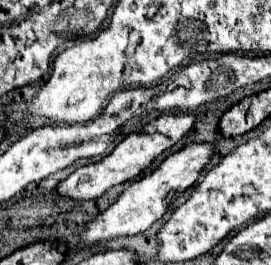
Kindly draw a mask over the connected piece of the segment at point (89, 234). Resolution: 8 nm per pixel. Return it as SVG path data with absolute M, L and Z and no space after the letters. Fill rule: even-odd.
M189 144L179 152L169 154L153 172L145 174L137 182L133 182L115 204L111 204L103 214L99 214L91 224L87 224L87 230L81 234L81 244L97 244L111 240L115 236L131 236L147 230L153 222L157 222L167 208L185 192L189 190L203 168L209 164L209 160L215 154L215 146L211 144Z

